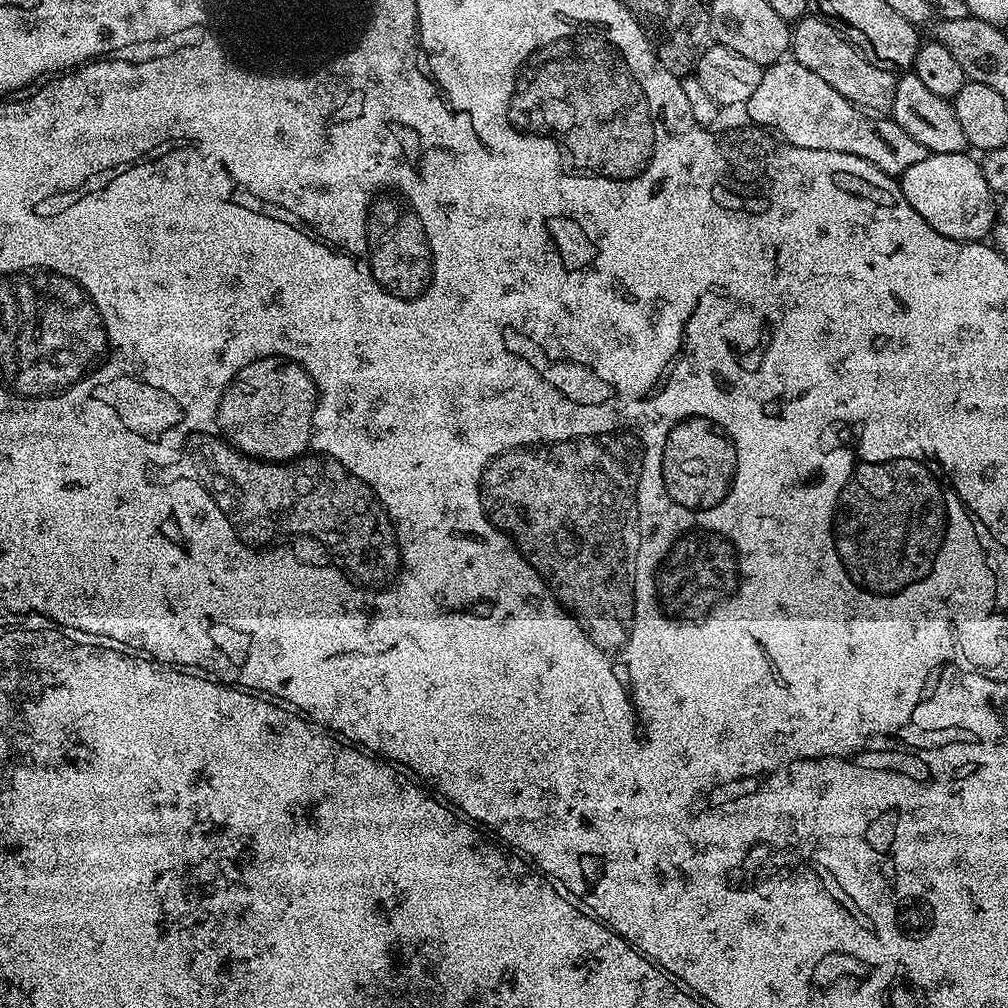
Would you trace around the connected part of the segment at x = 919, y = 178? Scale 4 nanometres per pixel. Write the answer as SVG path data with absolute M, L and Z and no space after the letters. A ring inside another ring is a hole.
M963 152L929 155L910 166L898 183L903 197L928 225L952 240L983 241L995 224L996 200L982 175L979 161Z

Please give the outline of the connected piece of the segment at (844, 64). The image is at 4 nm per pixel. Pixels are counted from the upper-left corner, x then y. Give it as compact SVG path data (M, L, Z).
M805 14L801 20L791 25L790 56L802 66L806 66L806 70L818 74L818 78L823 78L833 90L838 90L842 98L859 108L872 114L884 114L891 109L897 73L870 62L839 30L831 28L822 18Z

